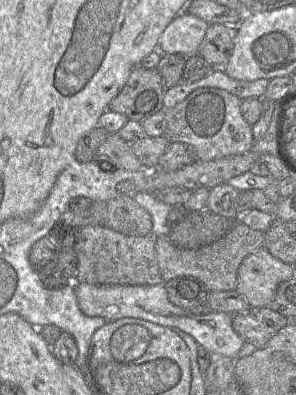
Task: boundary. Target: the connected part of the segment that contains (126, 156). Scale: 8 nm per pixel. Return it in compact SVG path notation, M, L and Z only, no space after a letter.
M109 133L97 150L96 160L105 160L114 168L136 171L143 169L135 156L131 143L123 140L118 133Z

